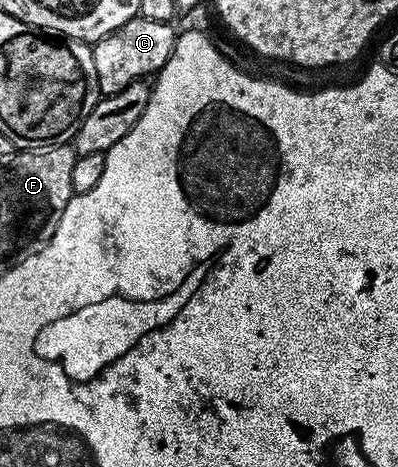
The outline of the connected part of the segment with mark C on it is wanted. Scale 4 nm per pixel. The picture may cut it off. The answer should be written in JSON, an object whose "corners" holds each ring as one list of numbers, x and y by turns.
{"corners":[[139,17,126,21,117,31,91,44,94,73,98,73,101,96,116,95,132,82,155,76,166,65,176,47,177,28,172,23,146,21]]}

